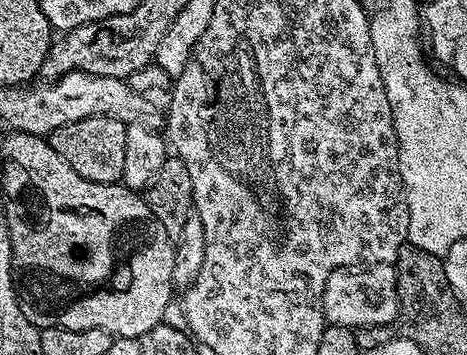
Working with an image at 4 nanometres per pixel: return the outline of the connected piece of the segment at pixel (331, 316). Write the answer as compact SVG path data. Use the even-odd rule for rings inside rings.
M390 263L365 265L359 269L340 267L330 273L322 293L325 320L333 327L377 329L397 322L402 306L402 291L398 286L398 272Z

